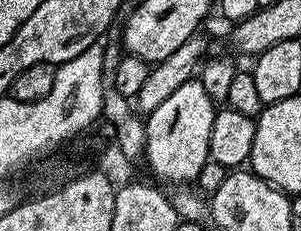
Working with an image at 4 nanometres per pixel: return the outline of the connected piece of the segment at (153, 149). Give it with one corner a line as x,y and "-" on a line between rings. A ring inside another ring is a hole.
198,81
178,85
158,109
150,112
146,119
148,132
144,142
144,159
148,167
160,179
172,185
188,185
199,180
202,165
210,161
210,125
214,125
217,108
212,99
202,89

